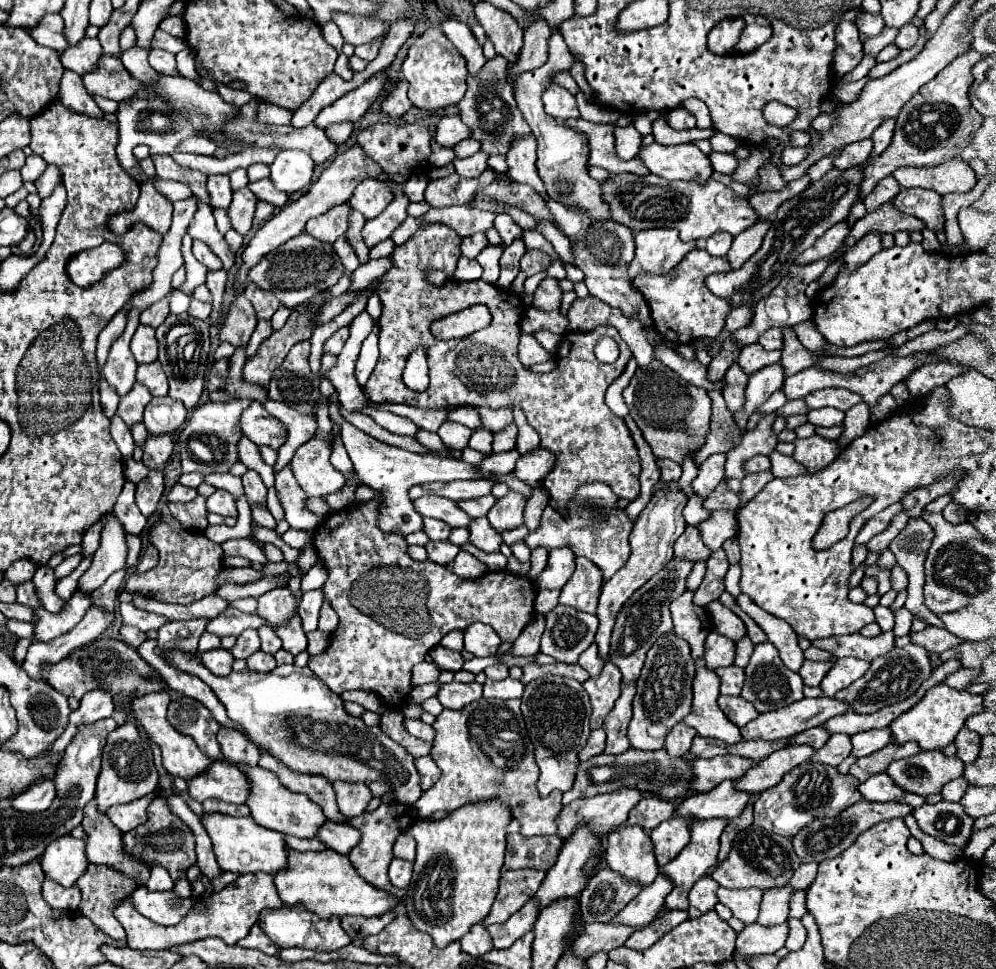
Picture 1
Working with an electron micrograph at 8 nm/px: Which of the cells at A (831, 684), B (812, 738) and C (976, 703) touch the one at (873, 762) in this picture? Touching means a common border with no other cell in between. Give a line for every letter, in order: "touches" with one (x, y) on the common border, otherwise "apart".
A: apart
B: apart
C: touches (906, 743)

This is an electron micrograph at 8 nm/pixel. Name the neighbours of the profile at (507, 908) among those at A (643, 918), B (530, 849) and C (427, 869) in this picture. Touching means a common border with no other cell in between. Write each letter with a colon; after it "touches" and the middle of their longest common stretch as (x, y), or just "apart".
A: apart
B: touches (525, 868)
C: touches (495, 897)

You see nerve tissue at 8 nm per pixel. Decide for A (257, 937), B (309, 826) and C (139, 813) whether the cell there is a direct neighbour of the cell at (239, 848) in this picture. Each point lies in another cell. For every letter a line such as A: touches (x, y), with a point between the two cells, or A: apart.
A: apart
B: touches (265, 826)
C: apart

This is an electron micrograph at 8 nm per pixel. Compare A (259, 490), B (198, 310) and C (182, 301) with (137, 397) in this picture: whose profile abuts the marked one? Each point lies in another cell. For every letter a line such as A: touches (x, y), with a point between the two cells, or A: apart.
A: apart
B: apart
C: apart

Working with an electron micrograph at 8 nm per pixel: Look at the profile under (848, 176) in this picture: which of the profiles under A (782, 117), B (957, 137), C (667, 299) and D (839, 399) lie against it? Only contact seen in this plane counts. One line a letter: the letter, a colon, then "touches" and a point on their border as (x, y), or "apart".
A: apart
B: touches (859, 184)
C: touches (712, 291)
D: apart

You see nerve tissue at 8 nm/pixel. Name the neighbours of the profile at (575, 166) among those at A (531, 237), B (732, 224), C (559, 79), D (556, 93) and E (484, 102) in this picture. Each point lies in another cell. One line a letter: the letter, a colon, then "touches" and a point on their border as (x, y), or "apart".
A: apart
B: touches (604, 201)
C: touches (556, 72)
D: touches (543, 106)
E: touches (521, 112)

